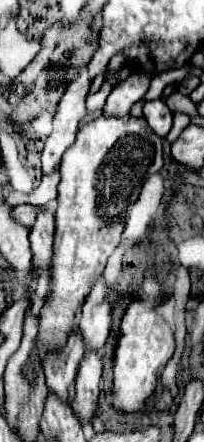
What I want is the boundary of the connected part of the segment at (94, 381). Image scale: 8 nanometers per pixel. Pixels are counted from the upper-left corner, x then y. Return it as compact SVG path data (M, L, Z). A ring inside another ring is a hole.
M88 348L78 368L76 398L72 402L72 408L80 416L80 420L92 420L94 416L98 392L100 392L98 388L100 376L102 376L102 354Z

